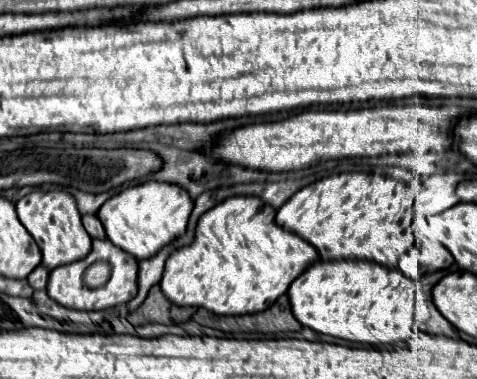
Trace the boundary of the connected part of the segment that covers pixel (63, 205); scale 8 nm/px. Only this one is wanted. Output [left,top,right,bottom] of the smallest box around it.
[16,190,92,270]

